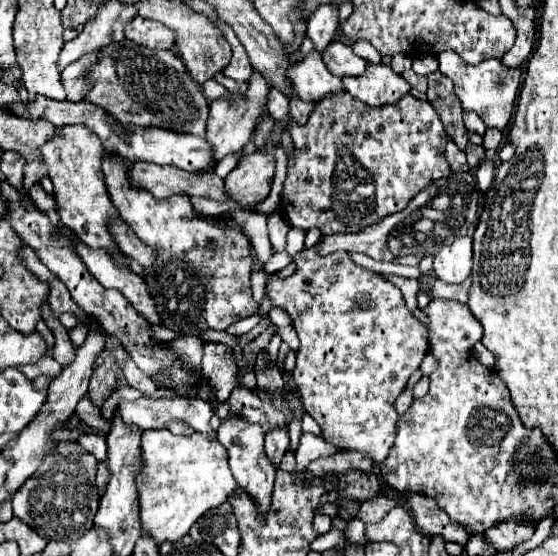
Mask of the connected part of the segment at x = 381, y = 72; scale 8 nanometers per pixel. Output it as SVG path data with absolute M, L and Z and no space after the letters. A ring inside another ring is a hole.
M368 64L364 76L348 78L344 76L344 88L368 106L386 106L400 100L400 96L410 92L410 84L396 74L390 66Z

